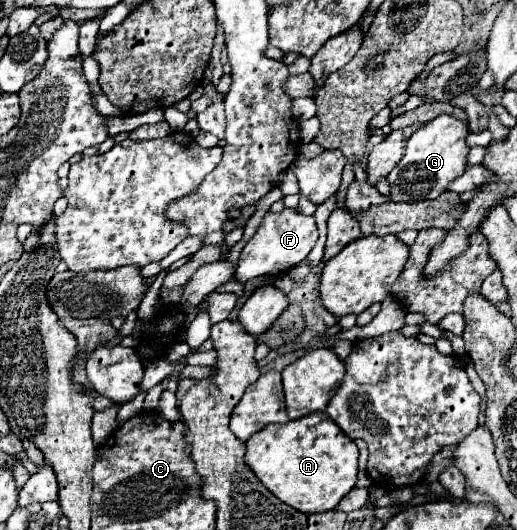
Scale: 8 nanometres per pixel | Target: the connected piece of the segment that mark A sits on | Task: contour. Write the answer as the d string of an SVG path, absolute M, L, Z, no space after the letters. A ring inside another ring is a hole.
M316 411L302 419L288 421L286 425L268 425L254 433L246 441L244 463L256 473L258 481L286 505L302 513L320 513L334 509L340 499L354 487L358 473L358 447L340 431L340 427L336 427L336 423L332 423L332 419L328 419L326 413Z

